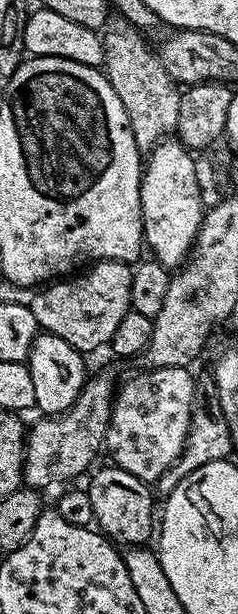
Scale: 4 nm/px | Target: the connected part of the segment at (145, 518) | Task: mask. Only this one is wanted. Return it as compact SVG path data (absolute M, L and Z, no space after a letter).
M106 465L99 471L96 469L90 475L91 483L86 483L85 486L93 504L94 525L112 543L124 542L122 545L127 548L150 543L149 540L151 538L152 541L153 531L157 526L157 502L155 506L154 500L151 499L152 487L117 465Z

